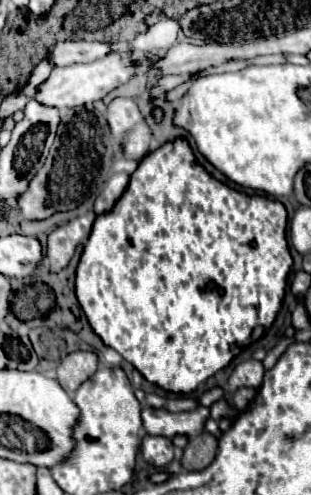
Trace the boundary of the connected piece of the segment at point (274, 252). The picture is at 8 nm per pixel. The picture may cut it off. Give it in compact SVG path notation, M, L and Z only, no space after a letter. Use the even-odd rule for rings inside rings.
M175 140L169 144L163 144L159 150L147 154L141 162L139 168L133 172L131 182L123 196L117 200L117 204L105 212L99 214L93 232L89 236L89 242L81 254L79 266L77 266L77 282L75 282L75 292L81 308L85 310L85 316L93 328L93 332L103 340L105 346L117 350L127 362L131 362L145 380L151 384L157 384L159 388L175 394L189 394L193 392L201 382L217 374L219 370L227 368L229 362L241 354L245 348L247 340L251 338L253 330L259 324L273 324L281 300L285 294L287 286L287 276L291 272L293 260L289 248L288 236L288 214L285 212L285 206L277 200L269 200L263 196L247 196L243 192L237 192L221 182L217 182L213 176L205 172L203 166L195 162L195 156L185 140Z

